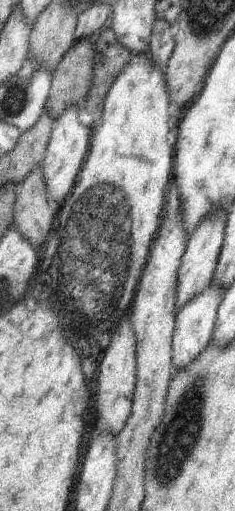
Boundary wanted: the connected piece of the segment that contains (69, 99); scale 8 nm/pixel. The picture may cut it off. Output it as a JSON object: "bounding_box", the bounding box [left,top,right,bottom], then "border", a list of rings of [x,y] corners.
{"bounding_box":[45,37,94,119],"border":[[[93,37],[75,42],[53,71],[45,107],[46,115],[52,119],[58,119],[72,105],[80,106],[88,97],[92,85],[94,45]]]}

